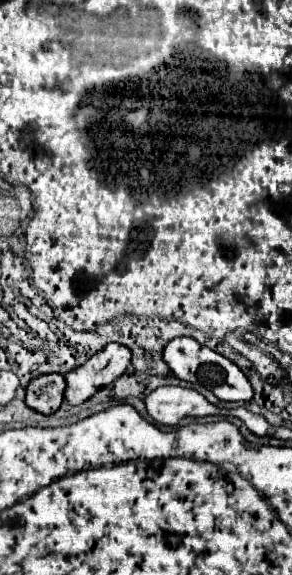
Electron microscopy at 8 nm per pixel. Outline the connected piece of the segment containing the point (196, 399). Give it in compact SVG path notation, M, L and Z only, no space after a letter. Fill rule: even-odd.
M162 386L156 388L146 396L146 410L148 414L164 424L174 426L178 420L186 416L214 416L214 414L230 414L228 410L222 410L214 404L210 404L202 394L188 388L178 386Z

